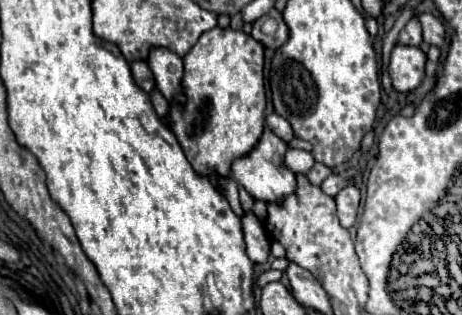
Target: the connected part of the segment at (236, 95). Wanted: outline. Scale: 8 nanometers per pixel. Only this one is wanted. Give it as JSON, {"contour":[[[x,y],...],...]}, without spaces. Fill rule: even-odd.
{"contour":[[[215,27],[205,31],[183,57],[183,89],[187,105],[171,105],[169,129],[179,139],[193,169],[213,179],[213,171],[229,175],[231,161],[249,153],[265,127],[265,47],[251,35],[235,29]]]}

